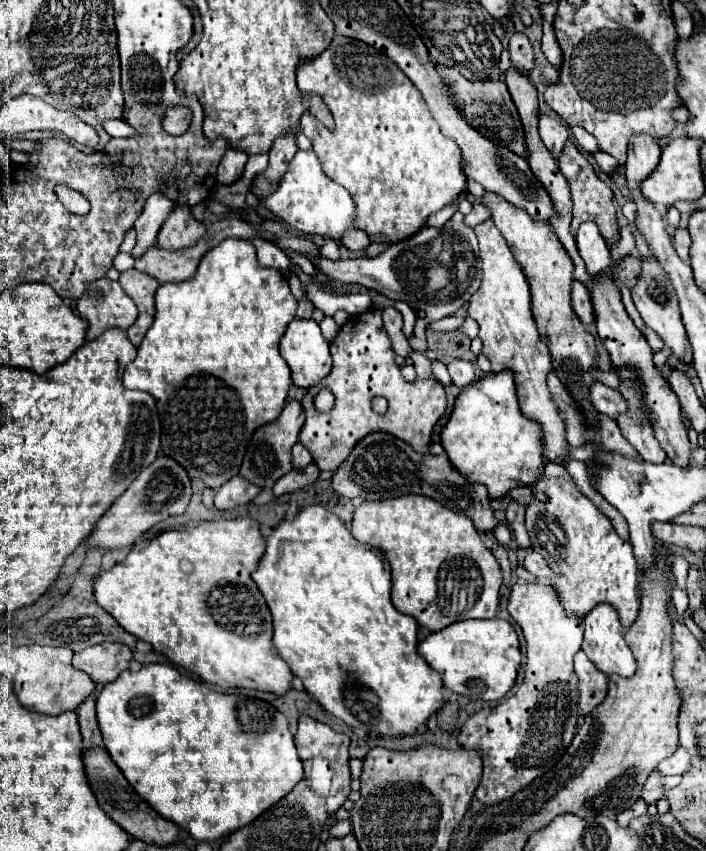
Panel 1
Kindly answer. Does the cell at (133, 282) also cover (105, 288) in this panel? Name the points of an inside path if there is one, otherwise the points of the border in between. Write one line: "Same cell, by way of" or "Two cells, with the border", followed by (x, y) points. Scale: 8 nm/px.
Two cells, with the border (118, 281), (123, 291), (131, 297), (138, 309), (138, 317), (135, 324), (126, 332)

